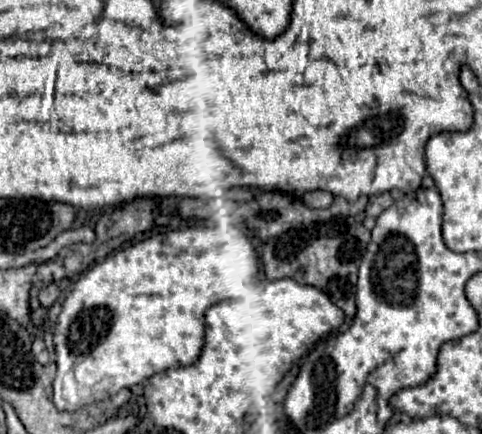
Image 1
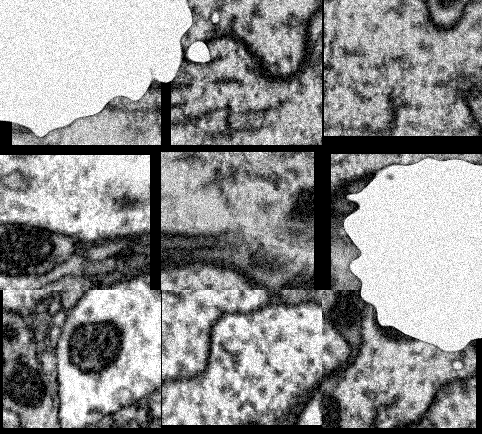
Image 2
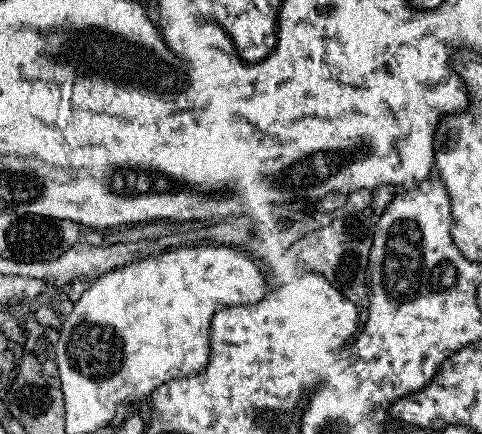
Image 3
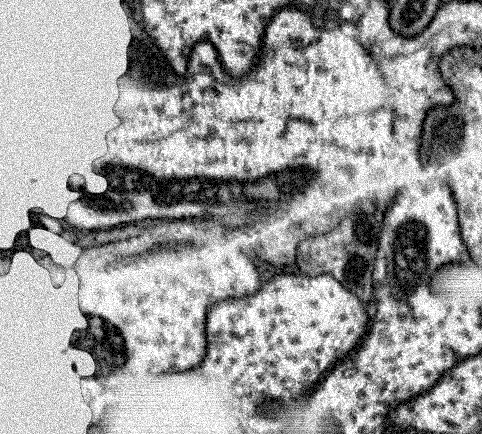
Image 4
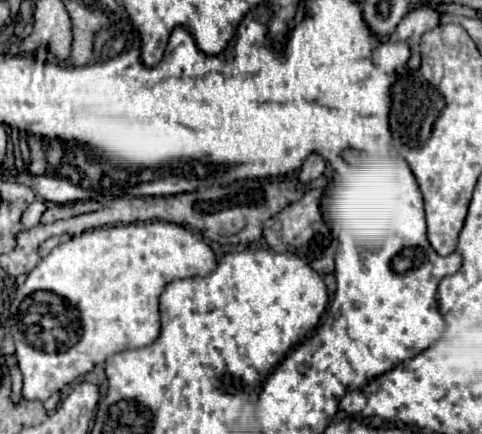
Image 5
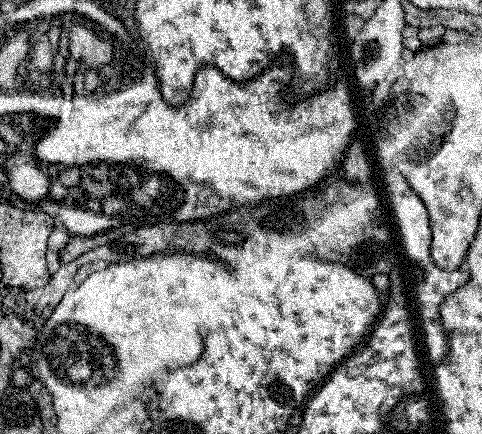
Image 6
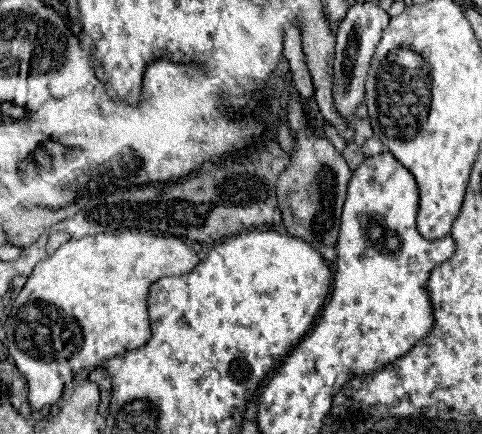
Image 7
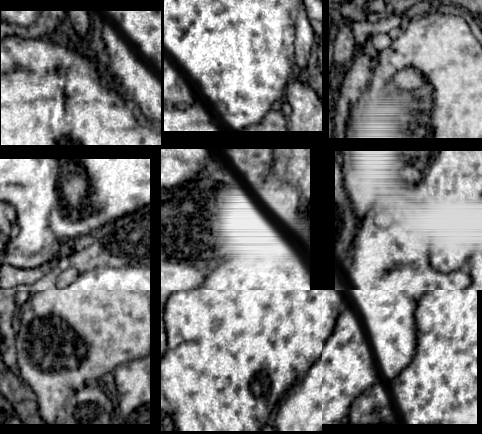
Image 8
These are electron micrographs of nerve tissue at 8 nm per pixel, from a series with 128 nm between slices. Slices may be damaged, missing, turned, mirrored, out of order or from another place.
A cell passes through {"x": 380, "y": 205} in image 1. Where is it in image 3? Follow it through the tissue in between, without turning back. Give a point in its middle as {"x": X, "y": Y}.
{"x": 382, "y": 196}

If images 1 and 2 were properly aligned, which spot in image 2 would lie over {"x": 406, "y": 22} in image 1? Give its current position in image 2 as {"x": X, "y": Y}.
{"x": 425, "y": 54}

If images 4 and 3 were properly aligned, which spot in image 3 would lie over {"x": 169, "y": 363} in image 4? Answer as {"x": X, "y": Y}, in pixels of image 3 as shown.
{"x": 165, "y": 371}

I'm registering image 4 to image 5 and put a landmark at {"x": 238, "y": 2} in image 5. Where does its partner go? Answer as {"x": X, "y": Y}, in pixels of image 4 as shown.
{"x": 252, "y": 26}

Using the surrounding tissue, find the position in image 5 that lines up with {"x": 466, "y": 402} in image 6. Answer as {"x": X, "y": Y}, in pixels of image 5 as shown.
{"x": 453, "y": 388}

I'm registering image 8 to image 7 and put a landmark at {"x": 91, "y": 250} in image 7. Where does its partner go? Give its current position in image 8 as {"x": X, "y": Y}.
{"x": 101, "y": 286}

